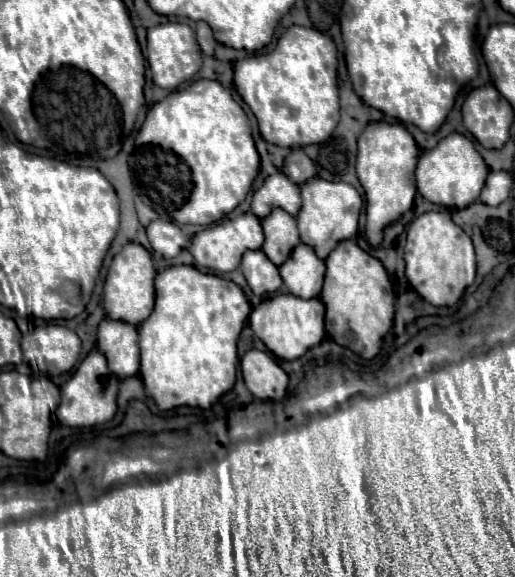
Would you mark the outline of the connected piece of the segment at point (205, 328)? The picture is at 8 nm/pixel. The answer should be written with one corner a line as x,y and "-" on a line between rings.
172,266
156,276
156,304
148,320
138,328
140,332
140,378
148,396
154,398
160,410
176,406
210,408
236,380
236,342
248,320
250,302
242,288
232,280
202,274
194,266

